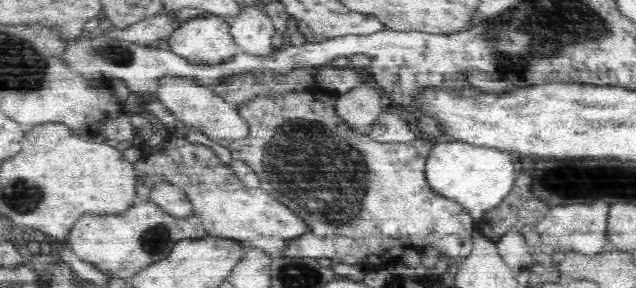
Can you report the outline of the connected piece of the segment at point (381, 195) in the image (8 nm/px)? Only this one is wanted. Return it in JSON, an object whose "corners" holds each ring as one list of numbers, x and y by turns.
{"corners":[[320,89,289,91,284,94,261,94,261,96,253,96,241,104,235,104,237,114,245,124,247,124,248,132,245,137,241,139,213,139,211,136,204,134,211,142,219,144,229,150,231,153,231,159,239,162,244,162,246,166,249,166,253,172,259,177,260,188,267,192,271,197,281,200,281,202,287,202,289,208,293,208,295,212,299,212,299,216,304,217,307,220,309,226,312,226,310,233,297,237,292,243,289,243,288,249,284,252,285,257,295,256,311,256,319,259,320,257,327,257,333,260,335,263,345,264,359,264,364,267,367,265,367,260,372,254,380,254,381,252,393,248,393,240,397,240,395,246,401,246,401,234,427,234,429,230,433,230,437,226,437,222,443,222,443,232,445,234,455,234,455,232,465,232,467,228,471,228,471,224,475,224,474,218,470,215,470,212,455,199,445,197,439,193,435,193,433,187,427,180,427,160,433,150,434,141,423,139,418,136,414,140,408,142,381,142,373,140,368,133,359,133,353,129,352,124,345,122,336,111,337,95,331,93,323,93]]}

